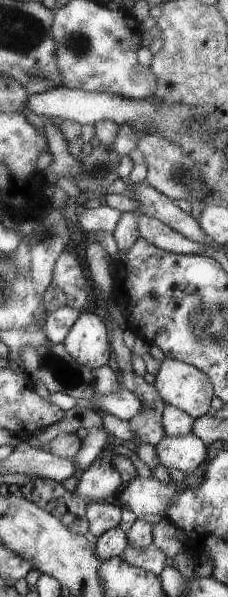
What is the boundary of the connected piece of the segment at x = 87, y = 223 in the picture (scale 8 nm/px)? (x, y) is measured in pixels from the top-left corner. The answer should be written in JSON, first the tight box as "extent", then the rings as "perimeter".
{"extent":[75,206,123,235],"perimeter":[[[99,206],[97,208],[79,209],[75,213],[76,222],[80,228],[79,235],[97,231],[109,231],[113,233],[113,229],[117,227],[119,219],[123,212],[113,209],[110,206]]]}

